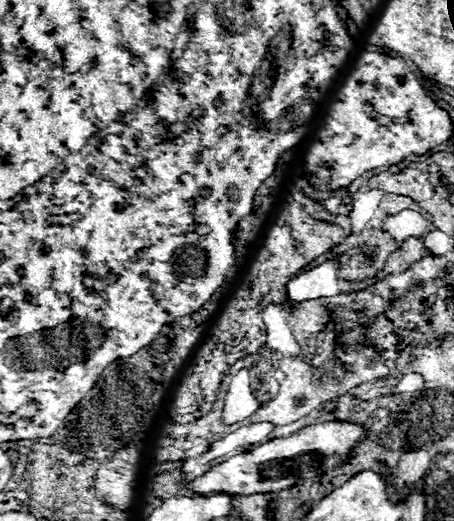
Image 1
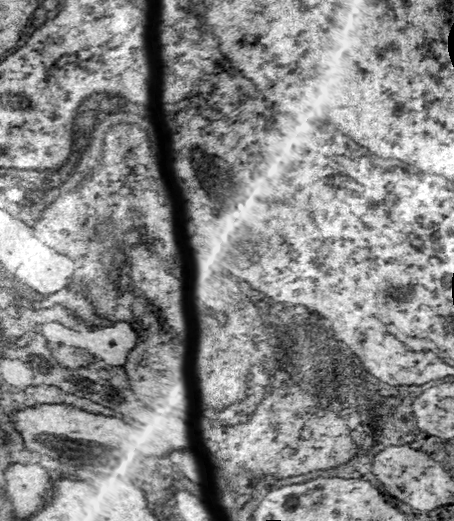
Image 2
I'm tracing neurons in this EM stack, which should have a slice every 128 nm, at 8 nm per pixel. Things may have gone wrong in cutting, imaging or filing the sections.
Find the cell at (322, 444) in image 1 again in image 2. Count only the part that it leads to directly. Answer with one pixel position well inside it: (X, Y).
(103, 445)

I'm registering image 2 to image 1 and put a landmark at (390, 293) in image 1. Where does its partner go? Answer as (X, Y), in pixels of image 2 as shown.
(11, 294)

